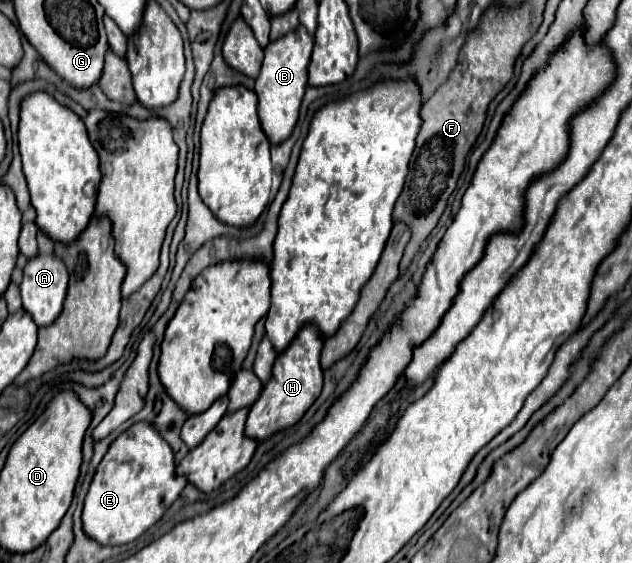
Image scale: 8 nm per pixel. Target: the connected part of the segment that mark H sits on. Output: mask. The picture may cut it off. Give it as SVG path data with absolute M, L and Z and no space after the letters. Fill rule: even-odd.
M304 325L298 335L292 339L292 343L278 353L276 363L272 367L272 377L264 385L260 397L250 407L248 421L246 421L246 435L264 441L272 433L294 425L306 409L314 403L314 399L322 391L322 369L320 369L320 351L322 351L324 337L318 331L316 325Z

